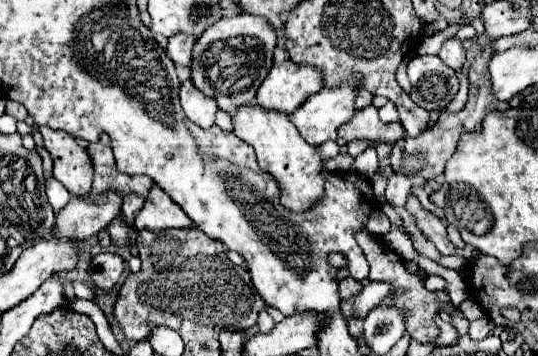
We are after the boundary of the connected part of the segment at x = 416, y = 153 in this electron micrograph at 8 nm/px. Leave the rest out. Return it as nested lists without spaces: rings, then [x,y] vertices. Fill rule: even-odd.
[[[485,44],[477,54],[475,54],[475,62],[469,68],[469,98],[467,104],[461,112],[443,112],[441,118],[437,120],[437,124],[431,130],[425,130],[423,134],[419,134],[417,138],[411,136],[403,136],[401,140],[397,140],[393,144],[393,152],[391,152],[391,168],[397,174],[403,176],[423,176],[427,180],[443,174],[445,162],[453,156],[457,142],[461,138],[463,132],[481,132],[481,122],[483,118],[491,112],[491,110],[507,110],[509,104],[501,102],[495,98],[493,90],[491,90],[491,78],[487,72],[487,62],[493,56],[493,44]]]

